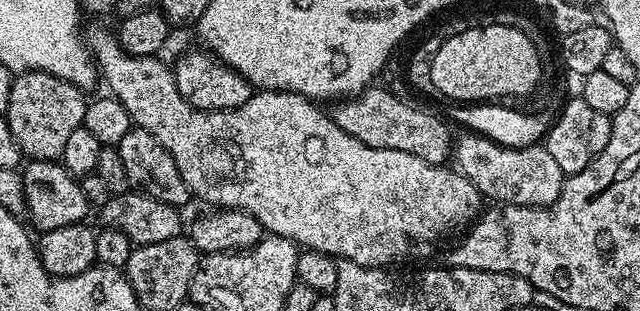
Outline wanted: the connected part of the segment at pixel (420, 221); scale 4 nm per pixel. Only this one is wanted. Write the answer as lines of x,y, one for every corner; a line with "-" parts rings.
94,27
90,32
85,32
84,43
91,56
96,60
101,78
103,80
106,78
106,83
110,86
109,94
113,98
119,99
124,105
124,109
128,109
131,124
136,127
143,127
145,131
152,133
156,137
156,141
160,141
160,145
164,145
164,149
168,149
172,153
172,161
176,161
176,169
180,169
180,177
184,177
184,185
188,185
191,196
198,198
199,195
204,202
214,203
210,205
217,205
222,209
248,213
252,217
256,217
256,221
260,221
263,232
292,239
303,248
319,251
322,255
356,261
356,265
386,267
387,265
401,264
398,263
401,259
410,259
413,255
432,254
434,251
433,243
440,242
445,235
450,235
453,231
459,230
458,232
461,232
467,224
477,220
483,210
484,200
481,193
475,189
472,181
463,177
461,171
457,169
449,171
449,166
420,161
420,157
412,157
412,153
400,153
400,149
372,149
368,145
364,145
364,141
344,133
344,129
340,129
327,112
325,115
318,108
321,106
317,102
305,99
302,95
296,95
291,91
258,91
251,94
250,99
244,101
244,105
240,105
235,111
198,111
188,105
184,101
184,97
180,97
180,93
176,89
176,77
169,62
167,64
161,63
161,58
152,55
136,57
126,54
118,43
117,34
113,30
105,31
102,27

